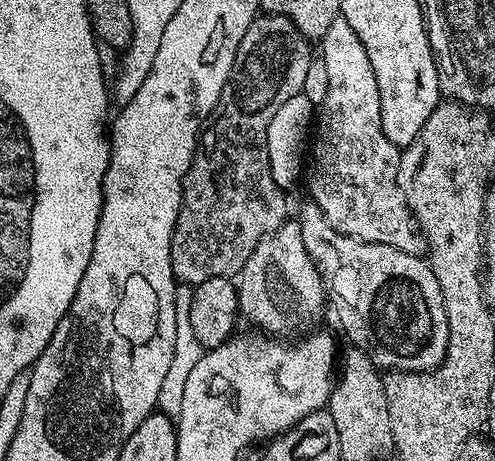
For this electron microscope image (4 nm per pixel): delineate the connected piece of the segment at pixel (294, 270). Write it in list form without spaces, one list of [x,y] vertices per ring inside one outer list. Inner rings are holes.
[[[285,220],[256,245],[240,269],[236,291],[240,301],[239,317],[265,335],[300,336],[317,325],[315,322],[324,310],[326,314],[326,291],[316,265],[306,252],[306,244],[302,244],[299,221]]]

